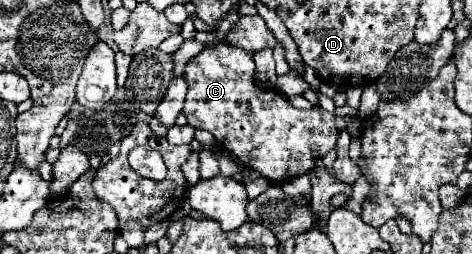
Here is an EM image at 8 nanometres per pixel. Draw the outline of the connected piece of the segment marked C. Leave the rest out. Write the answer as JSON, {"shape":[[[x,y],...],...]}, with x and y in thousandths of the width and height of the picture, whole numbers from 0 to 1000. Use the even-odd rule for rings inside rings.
{"shape":[[[479,169],[436,185],[394,256],[390,303],[398,327],[398,374],[390,398],[390,453],[398,469],[398,492],[445,516],[453,547],[517,657],[547,673],[581,720],[597,720],[614,697],[653,681],[665,657],[669,618],[682,618],[691,594],[712,579],[716,516],[708,492],[708,453],[686,437],[682,421],[623,429],[585,350],[551,350],[538,319],[538,232],[517,193],[487,185]]]}

